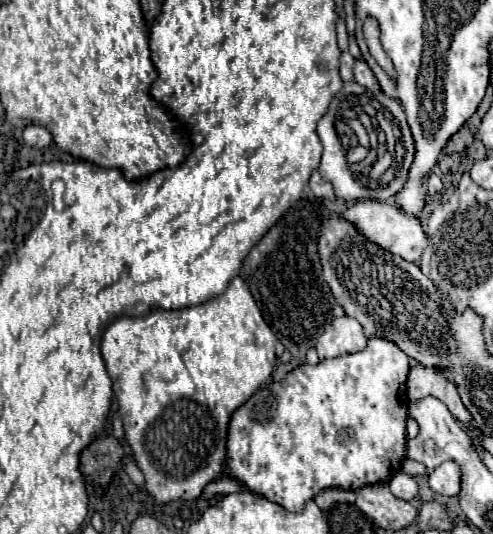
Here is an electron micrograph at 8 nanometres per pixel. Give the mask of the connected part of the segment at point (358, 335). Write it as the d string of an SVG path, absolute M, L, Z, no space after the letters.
M348 315L334 319L326 331L320 335L316 343L316 351L320 359L332 359L338 355L350 355L358 353L368 345L368 339L364 337L364 331L360 329L360 323Z

